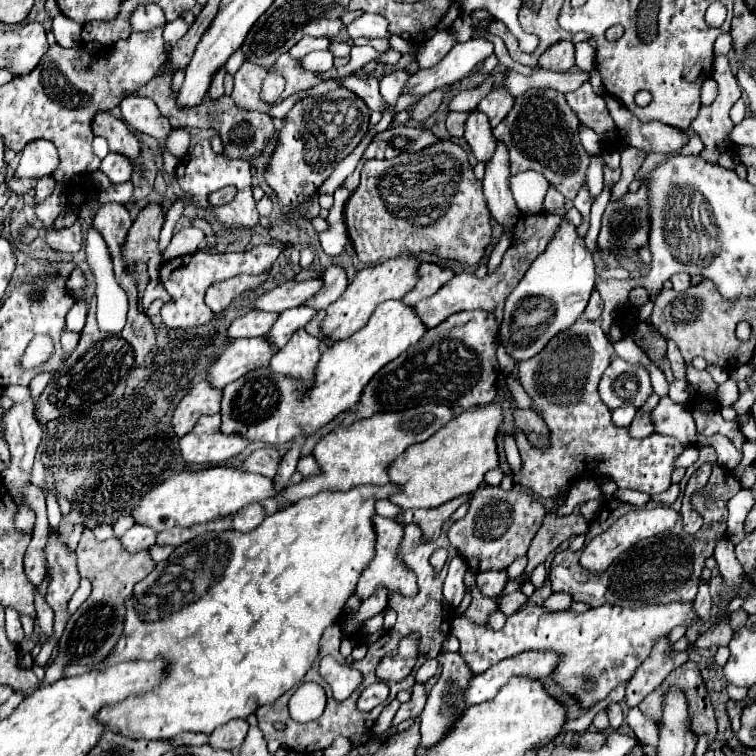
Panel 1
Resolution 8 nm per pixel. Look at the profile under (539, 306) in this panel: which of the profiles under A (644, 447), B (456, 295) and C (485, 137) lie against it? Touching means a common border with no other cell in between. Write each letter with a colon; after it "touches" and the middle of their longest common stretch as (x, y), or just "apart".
A: touches (550, 340)
B: touches (521, 278)
C: apart

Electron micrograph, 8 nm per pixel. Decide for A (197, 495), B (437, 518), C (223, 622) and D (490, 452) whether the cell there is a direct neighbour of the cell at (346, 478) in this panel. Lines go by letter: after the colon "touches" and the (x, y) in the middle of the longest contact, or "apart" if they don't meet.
A: touches (268, 497)
B: apart
C: touches (326, 490)
D: touches (414, 444)

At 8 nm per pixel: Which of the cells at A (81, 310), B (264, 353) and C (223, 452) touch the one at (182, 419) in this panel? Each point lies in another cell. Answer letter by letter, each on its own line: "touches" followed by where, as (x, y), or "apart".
A: apart
B: touches (213, 385)
C: touches (197, 422)

